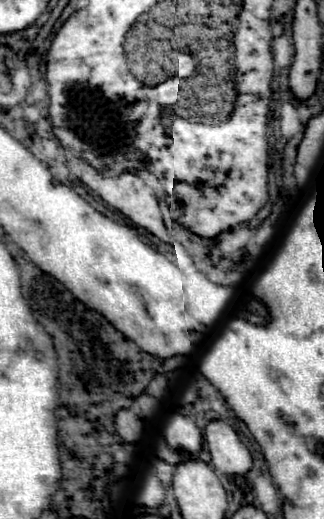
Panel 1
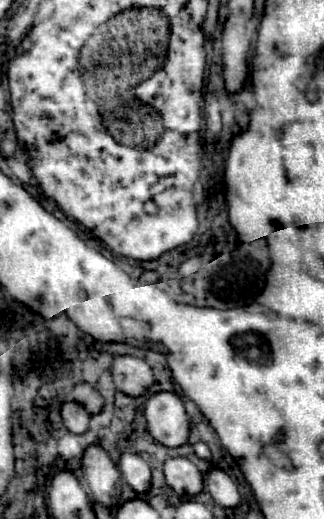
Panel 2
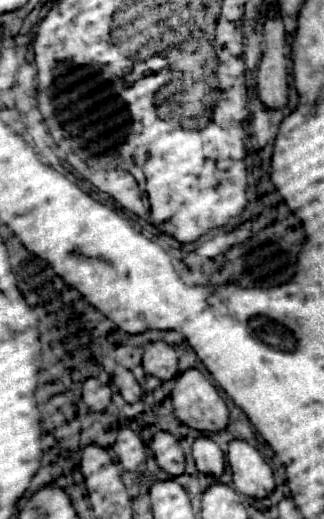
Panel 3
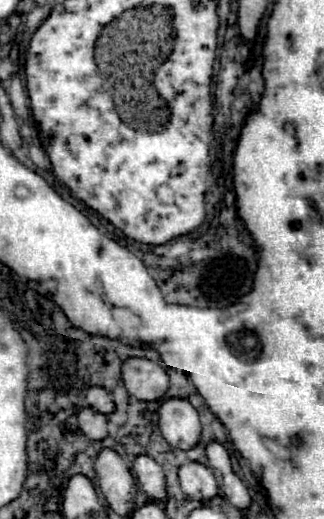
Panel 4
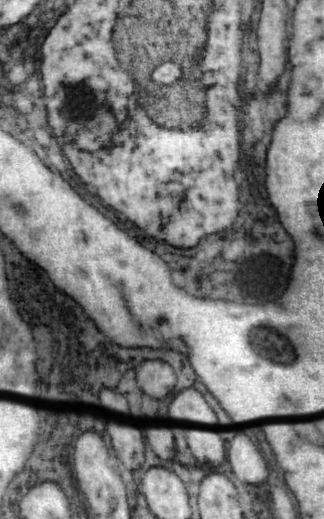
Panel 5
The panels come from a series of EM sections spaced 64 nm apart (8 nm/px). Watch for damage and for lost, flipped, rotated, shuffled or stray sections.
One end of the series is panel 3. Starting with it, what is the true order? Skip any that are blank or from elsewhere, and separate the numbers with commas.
3, 1, 5, 2, 4

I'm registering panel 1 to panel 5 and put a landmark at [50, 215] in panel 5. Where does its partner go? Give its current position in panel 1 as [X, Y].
[62, 224]

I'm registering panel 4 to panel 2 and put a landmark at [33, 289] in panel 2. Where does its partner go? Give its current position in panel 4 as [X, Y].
[45, 275]

